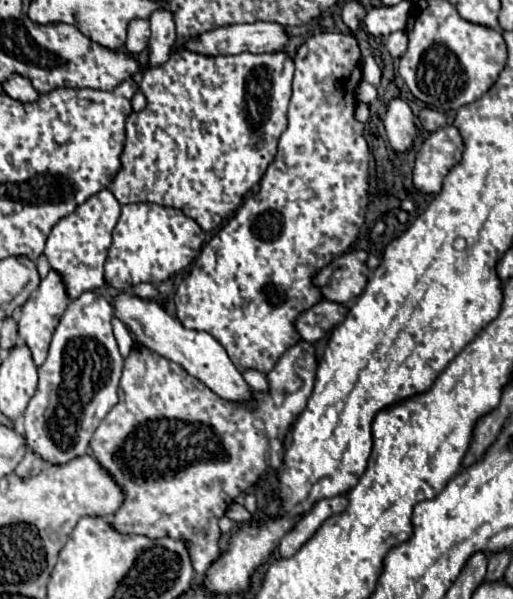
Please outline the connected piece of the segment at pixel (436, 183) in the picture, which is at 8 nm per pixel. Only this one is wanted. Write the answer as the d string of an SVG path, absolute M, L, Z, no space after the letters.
M455 126L433 132L419 150L413 168L414 187L423 194L437 194L453 166L461 162L463 138Z

